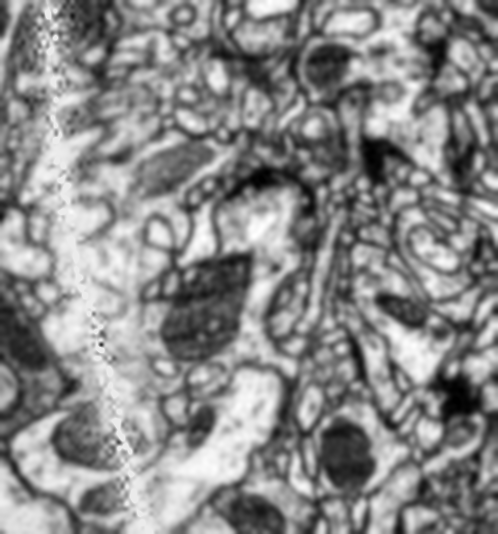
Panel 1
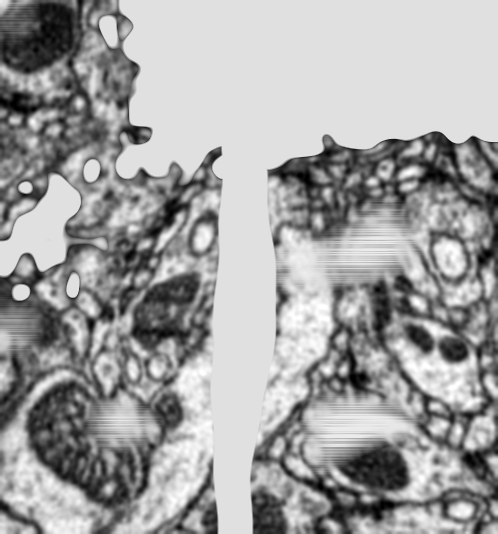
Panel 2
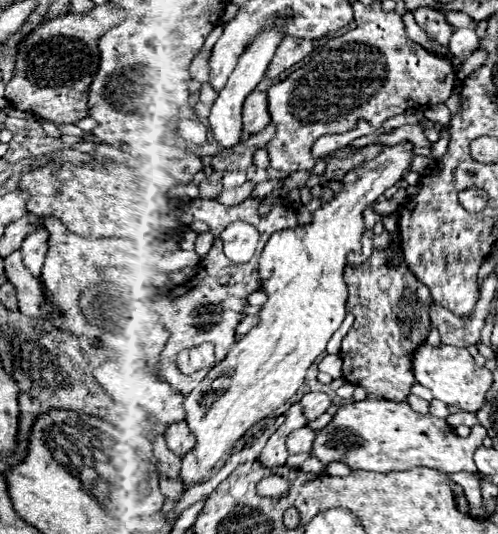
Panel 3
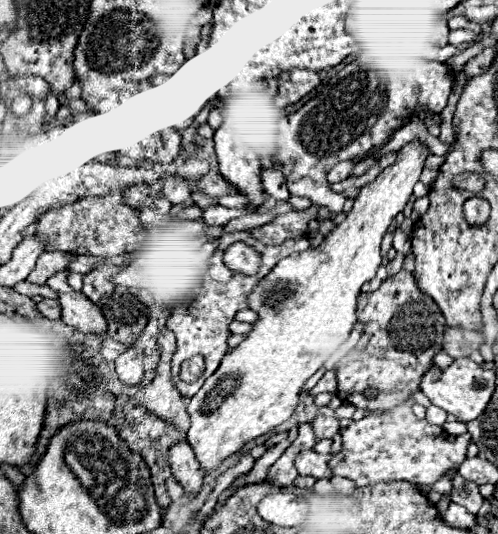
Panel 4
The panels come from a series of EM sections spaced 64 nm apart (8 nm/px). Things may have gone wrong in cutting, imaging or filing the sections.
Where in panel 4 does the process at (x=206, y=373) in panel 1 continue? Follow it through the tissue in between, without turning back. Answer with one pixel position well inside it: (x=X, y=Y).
(x=193, y=369)

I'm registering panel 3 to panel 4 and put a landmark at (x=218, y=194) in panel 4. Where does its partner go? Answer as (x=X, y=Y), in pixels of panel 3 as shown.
(x=217, y=176)

